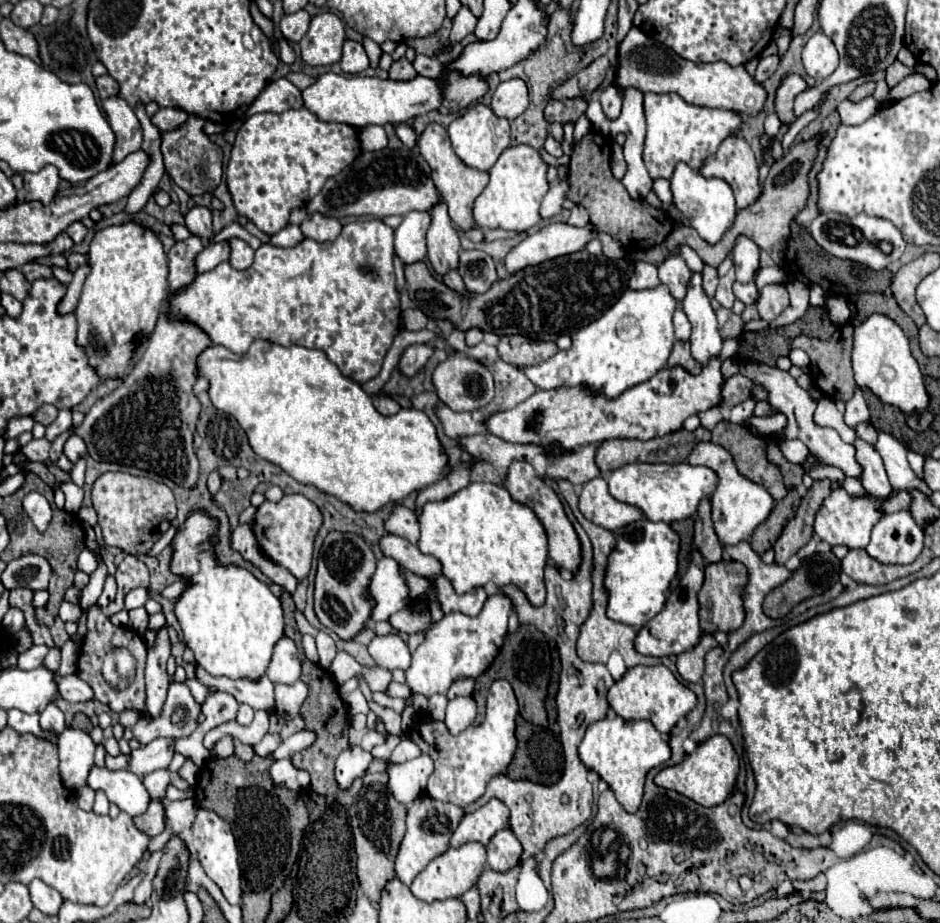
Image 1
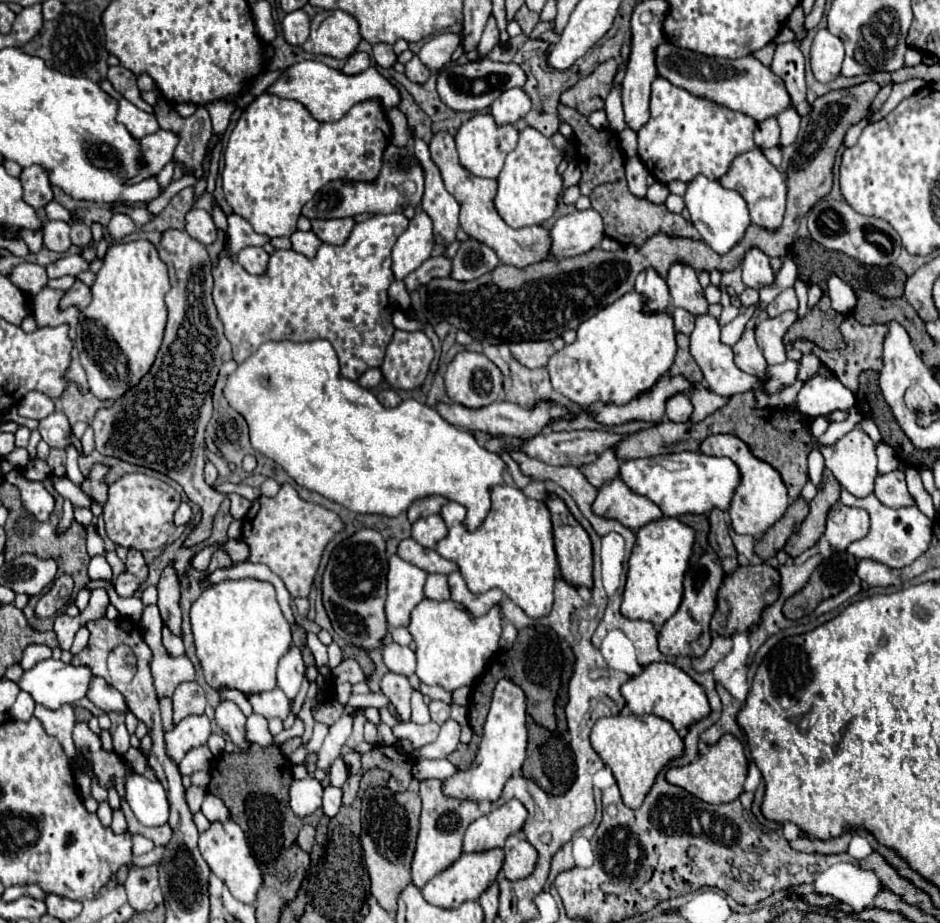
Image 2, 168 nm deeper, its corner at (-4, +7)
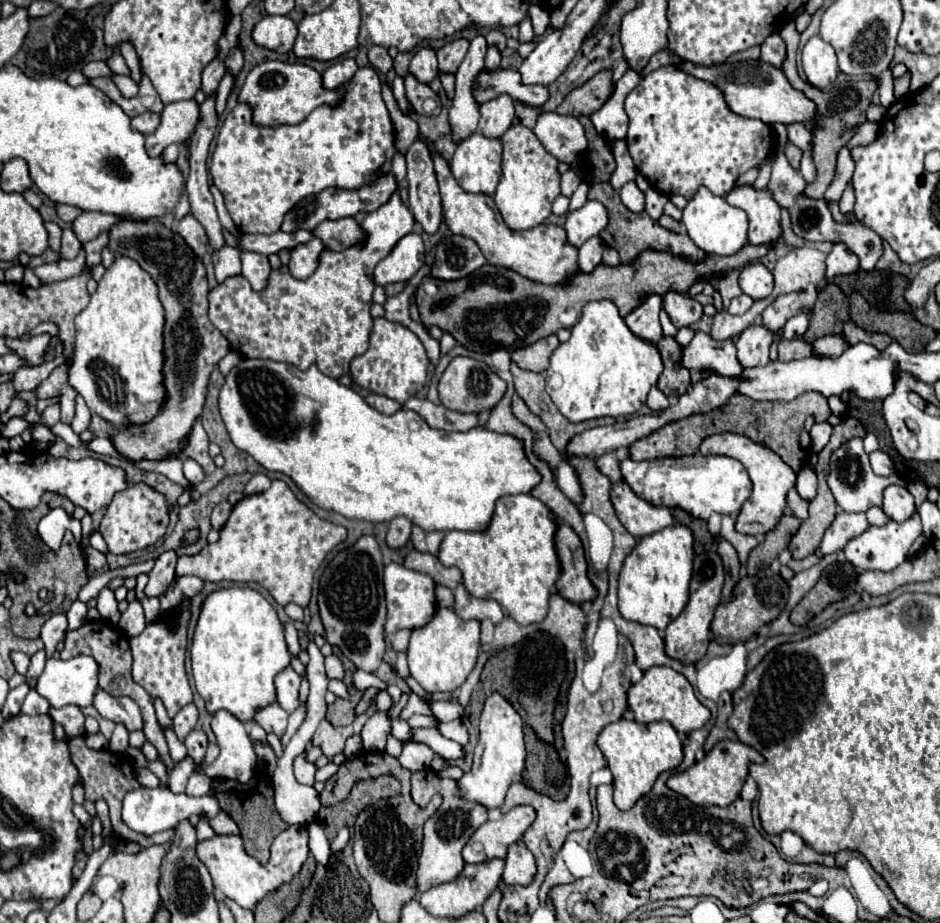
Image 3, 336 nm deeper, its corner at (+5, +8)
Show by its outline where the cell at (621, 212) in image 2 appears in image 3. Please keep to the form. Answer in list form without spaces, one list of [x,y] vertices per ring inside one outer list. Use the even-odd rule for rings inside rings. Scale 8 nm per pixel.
[[[595,183],[595,185],[589,189],[587,199],[601,201],[601,203],[607,207],[609,225],[601,231],[601,239],[603,239],[603,243],[605,243],[607,247],[617,249],[617,253],[619,253],[619,257],[621,257],[623,263],[631,261],[633,257],[637,257],[637,255],[639,255],[643,249],[647,249],[647,247],[659,249],[659,251],[671,251],[671,253],[675,253],[675,255],[685,255],[685,257],[689,257],[689,259],[693,259],[693,261],[699,261],[699,259],[705,257],[705,253],[689,239],[689,235],[685,235],[685,233],[679,235],[679,233],[673,233],[673,231],[661,227],[661,225],[659,225],[657,221],[653,221],[645,211],[641,211],[641,213],[629,211],[629,209],[621,203],[617,191],[615,191],[609,183]]]

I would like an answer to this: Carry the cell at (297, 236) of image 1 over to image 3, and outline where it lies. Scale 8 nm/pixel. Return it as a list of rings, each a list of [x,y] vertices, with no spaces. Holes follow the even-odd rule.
[[[313,237],[307,243],[301,243],[291,249],[291,261],[289,261],[289,271],[297,279],[307,279],[315,269],[317,269],[317,255],[323,251],[321,239]]]

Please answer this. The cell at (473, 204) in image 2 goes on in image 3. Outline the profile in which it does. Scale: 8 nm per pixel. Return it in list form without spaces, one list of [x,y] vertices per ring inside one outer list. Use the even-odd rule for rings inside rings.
[[[433,149],[431,159],[435,163],[435,173],[437,173],[437,181],[439,181],[445,225],[455,235],[463,235],[463,237],[473,239],[489,263],[513,269],[513,271],[525,275],[527,279],[533,279],[537,283],[547,283],[547,285],[549,283],[563,283],[565,277],[573,275],[573,271],[579,271],[577,247],[569,247],[569,243],[565,243],[563,227],[543,223],[543,225],[537,225],[537,227],[527,229],[527,231],[509,229],[503,223],[491,195],[465,191],[451,175],[449,163],[443,159],[443,155],[439,151]]]

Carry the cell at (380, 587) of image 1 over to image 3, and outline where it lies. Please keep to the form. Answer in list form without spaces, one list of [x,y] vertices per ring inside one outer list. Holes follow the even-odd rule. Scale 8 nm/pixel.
[[[389,563],[385,567],[385,601],[387,601],[387,621],[385,621],[385,635],[393,635],[399,629],[415,629],[423,627],[431,617],[437,607],[435,603],[435,581],[419,571],[407,569],[397,563]]]

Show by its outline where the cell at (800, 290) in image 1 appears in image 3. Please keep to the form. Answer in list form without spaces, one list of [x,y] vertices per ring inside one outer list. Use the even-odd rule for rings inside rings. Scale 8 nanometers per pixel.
[[[749,325],[737,339],[737,359],[743,367],[763,367],[769,363],[773,333],[765,325]]]

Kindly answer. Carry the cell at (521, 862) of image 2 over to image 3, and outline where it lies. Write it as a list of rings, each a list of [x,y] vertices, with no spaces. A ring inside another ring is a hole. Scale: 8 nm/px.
[[[523,841],[513,843],[505,857],[503,881],[507,885],[529,885],[535,875],[535,859],[533,853],[525,847]]]

